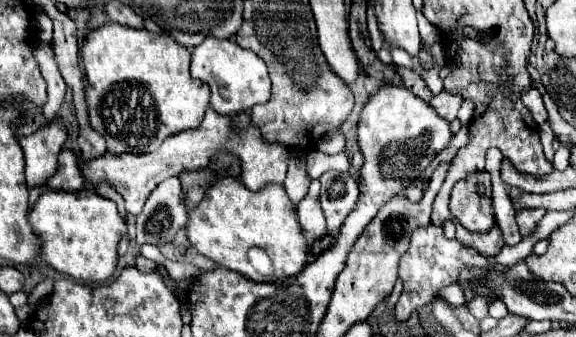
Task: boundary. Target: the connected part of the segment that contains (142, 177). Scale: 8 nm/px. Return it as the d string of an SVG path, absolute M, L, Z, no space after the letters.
M214 109L206 111L206 117L198 129L176 133L176 137L168 137L158 151L146 155L114 155L104 153L92 161L80 163L82 177L86 183L96 185L96 179L106 179L126 201L126 211L130 215L138 215L144 207L144 201L150 197L152 189L168 177L178 177L182 171L196 171L206 169L210 159L220 153L228 151L240 159L240 181L250 191L260 191L262 187L276 183L282 185L286 179L286 165L288 165L288 149L284 145L268 145L264 137L260 137L260 129L256 125L248 125L244 129L234 129L230 117L218 115Z

